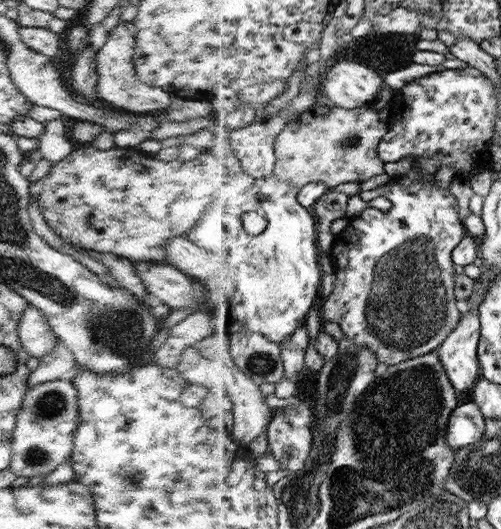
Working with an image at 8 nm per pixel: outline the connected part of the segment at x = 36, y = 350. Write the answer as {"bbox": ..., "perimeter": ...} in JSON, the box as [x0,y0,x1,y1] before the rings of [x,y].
{"bbox":[17,303,62,361],"perimeter":[[[27,303],[20,315],[17,333],[24,350],[39,361],[62,343],[54,334],[44,313],[30,303]]]}

